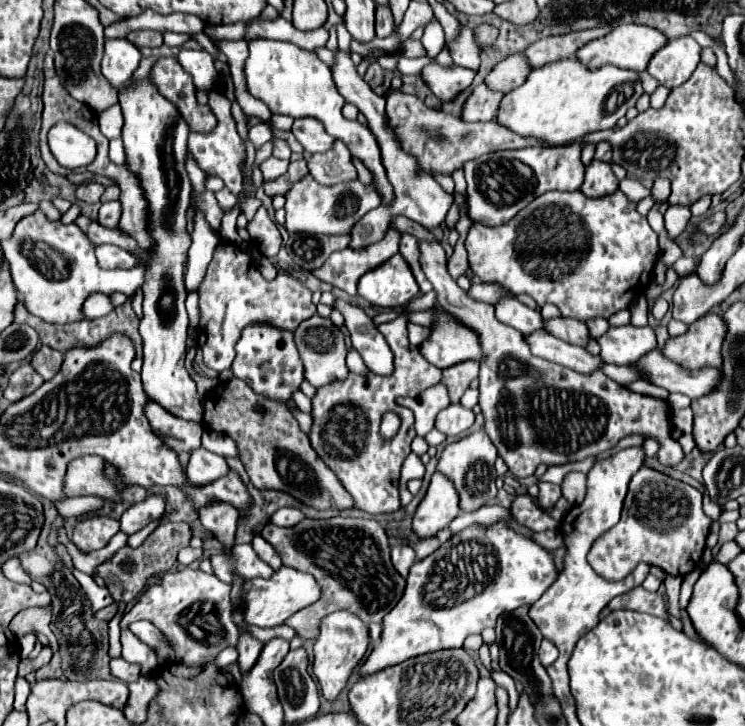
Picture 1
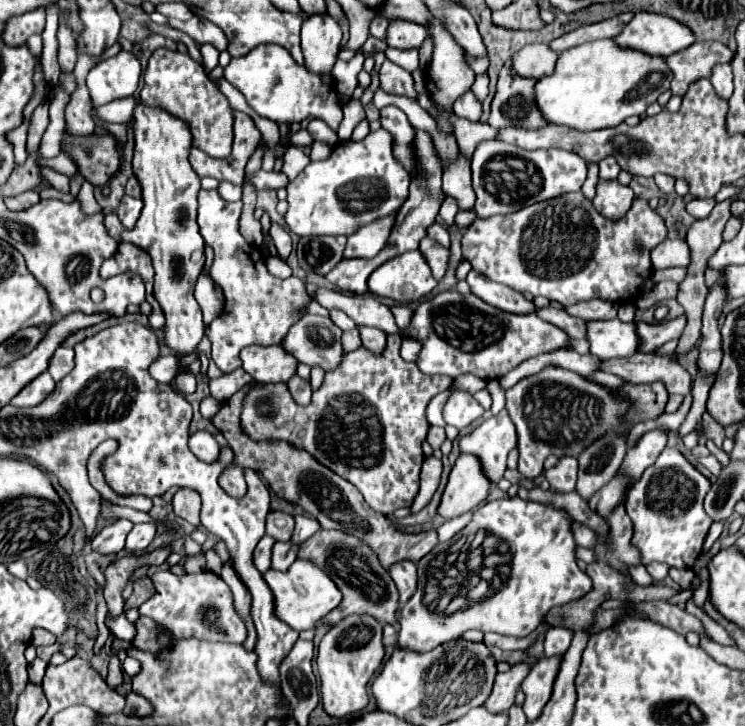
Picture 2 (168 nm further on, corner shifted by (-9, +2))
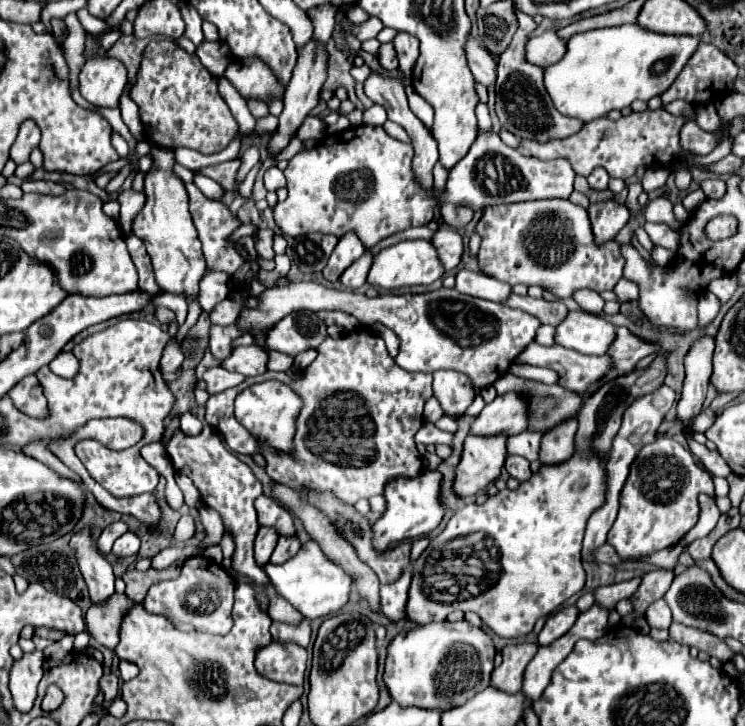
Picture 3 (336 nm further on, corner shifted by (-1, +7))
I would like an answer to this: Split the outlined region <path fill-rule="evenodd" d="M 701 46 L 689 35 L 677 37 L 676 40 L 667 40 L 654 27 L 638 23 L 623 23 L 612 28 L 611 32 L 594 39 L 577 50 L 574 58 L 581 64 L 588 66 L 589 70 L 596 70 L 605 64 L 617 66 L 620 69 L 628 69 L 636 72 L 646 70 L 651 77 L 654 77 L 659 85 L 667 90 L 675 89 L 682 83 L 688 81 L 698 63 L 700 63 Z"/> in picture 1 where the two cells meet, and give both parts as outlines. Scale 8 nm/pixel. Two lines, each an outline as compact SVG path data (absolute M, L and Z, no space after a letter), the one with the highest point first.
M623 23L612 28L611 32L604 35L604 37L594 39L583 45L581 50L577 50L574 58L581 64L588 66L589 70L596 70L605 64L611 64L620 69L640 72L646 70L653 53L657 52L665 44L667 44L667 38L654 27L638 23Z
M689 35L667 40L667 44L653 53L646 71L667 90L688 81L698 63L701 46Z

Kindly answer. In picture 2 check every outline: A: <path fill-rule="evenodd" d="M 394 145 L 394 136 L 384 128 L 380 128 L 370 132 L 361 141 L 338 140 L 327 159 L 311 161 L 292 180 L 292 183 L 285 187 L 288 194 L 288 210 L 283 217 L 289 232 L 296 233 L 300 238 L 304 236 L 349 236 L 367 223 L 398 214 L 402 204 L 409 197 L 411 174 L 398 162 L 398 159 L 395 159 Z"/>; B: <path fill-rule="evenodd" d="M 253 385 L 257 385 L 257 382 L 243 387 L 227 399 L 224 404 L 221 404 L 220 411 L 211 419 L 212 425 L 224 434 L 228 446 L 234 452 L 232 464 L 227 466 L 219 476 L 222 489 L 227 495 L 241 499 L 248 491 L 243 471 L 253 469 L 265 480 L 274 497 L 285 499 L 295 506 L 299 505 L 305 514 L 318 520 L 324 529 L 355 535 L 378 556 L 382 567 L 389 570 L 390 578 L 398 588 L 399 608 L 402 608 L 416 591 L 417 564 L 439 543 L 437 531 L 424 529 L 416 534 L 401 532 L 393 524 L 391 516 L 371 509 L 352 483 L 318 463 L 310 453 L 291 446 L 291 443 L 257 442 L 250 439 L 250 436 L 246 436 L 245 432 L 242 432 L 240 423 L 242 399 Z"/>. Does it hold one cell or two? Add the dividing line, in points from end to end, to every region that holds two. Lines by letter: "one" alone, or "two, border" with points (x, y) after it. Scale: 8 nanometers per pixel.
A: one
B: two, border (416, 564), (411, 560), (401, 560), (392, 564), (389, 569)

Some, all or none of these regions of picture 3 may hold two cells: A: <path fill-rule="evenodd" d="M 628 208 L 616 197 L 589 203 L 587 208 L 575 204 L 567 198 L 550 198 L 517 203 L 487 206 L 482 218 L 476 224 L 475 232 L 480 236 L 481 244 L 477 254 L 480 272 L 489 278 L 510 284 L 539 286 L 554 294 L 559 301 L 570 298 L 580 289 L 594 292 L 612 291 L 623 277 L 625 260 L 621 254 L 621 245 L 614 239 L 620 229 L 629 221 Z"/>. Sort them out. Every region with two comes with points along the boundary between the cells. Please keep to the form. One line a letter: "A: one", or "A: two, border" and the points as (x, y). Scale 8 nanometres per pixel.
A: two, border (587, 208), (587, 216), (594, 238), (598, 242), (613, 239)

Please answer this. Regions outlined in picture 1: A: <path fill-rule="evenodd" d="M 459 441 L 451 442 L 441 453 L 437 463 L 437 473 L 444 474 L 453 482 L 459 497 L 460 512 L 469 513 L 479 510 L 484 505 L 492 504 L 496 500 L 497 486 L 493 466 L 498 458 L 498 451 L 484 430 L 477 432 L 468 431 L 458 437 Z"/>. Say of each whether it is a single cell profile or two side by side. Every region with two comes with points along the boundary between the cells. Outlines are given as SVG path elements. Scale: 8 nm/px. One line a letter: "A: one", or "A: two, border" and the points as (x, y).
A: one

